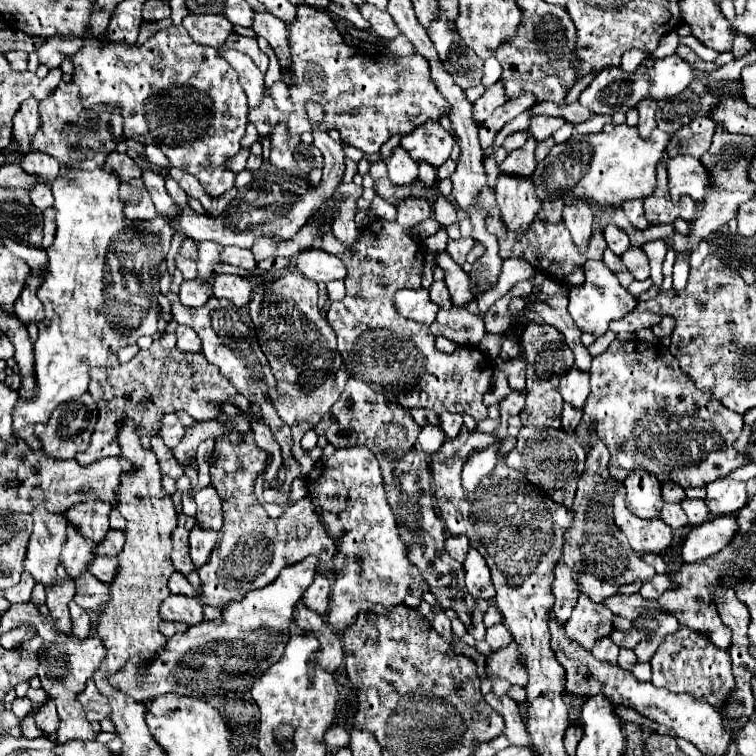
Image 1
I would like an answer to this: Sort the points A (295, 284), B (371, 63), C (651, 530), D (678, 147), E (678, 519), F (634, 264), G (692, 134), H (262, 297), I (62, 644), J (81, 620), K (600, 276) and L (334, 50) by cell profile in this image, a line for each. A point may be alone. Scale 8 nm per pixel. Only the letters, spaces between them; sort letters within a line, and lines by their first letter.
A H
B L
C
D G
E
F
I
J
K

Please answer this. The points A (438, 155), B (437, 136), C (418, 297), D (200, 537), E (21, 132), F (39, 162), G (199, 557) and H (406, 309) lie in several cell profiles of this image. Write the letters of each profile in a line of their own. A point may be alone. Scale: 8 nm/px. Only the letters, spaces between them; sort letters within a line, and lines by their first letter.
A B
C H
D G
E
F

